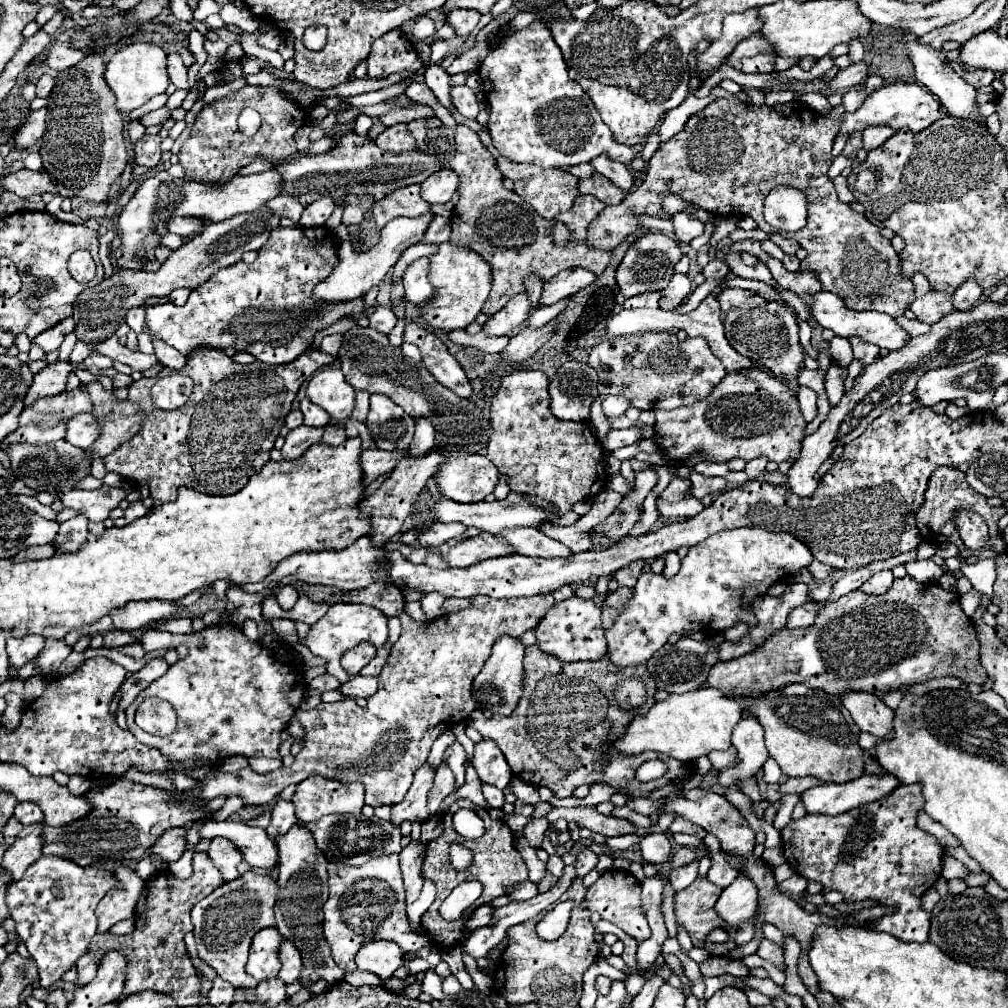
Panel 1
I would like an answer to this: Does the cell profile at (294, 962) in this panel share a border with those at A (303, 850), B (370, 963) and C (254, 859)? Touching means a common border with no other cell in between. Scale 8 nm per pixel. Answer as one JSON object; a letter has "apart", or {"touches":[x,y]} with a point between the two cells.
{"A":{"touches":[298,952]},"B":"apart","C":"apart"}

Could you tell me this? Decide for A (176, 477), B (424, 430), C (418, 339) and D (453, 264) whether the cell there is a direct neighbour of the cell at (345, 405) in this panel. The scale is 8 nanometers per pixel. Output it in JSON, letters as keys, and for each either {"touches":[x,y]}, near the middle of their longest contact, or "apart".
{"A":{"touches":[316,371]},"B":"apart","C":"apart","D":"apart"}

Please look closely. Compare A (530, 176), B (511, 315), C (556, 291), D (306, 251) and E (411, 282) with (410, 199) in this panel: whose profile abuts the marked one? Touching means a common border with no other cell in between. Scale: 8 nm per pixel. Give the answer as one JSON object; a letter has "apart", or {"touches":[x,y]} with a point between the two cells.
{"A":"apart","B":"apart","C":"apart","D":"apart","E":"apart"}

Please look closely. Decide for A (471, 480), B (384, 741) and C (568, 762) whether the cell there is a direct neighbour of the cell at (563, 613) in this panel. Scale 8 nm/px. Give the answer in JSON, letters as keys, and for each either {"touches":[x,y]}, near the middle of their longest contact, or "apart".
{"A":"apart","B":{"touches":[552,607]},"C":{"touches":[567,661]}}

